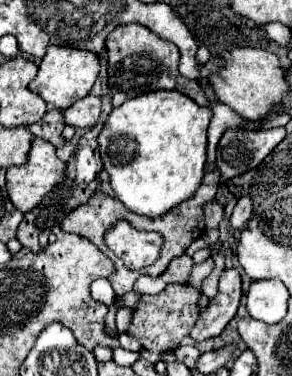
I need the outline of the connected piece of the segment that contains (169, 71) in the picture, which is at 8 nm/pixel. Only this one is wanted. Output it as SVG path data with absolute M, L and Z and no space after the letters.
M129 23L123 27L117 27L109 33L107 41L107 83L111 89L111 105L119 107L123 101L159 91L159 89L175 89L187 97L191 97L199 107L211 107L209 97L199 87L197 81L185 79L179 75L179 49L161 37L157 37L153 31L149 31L143 25Z

